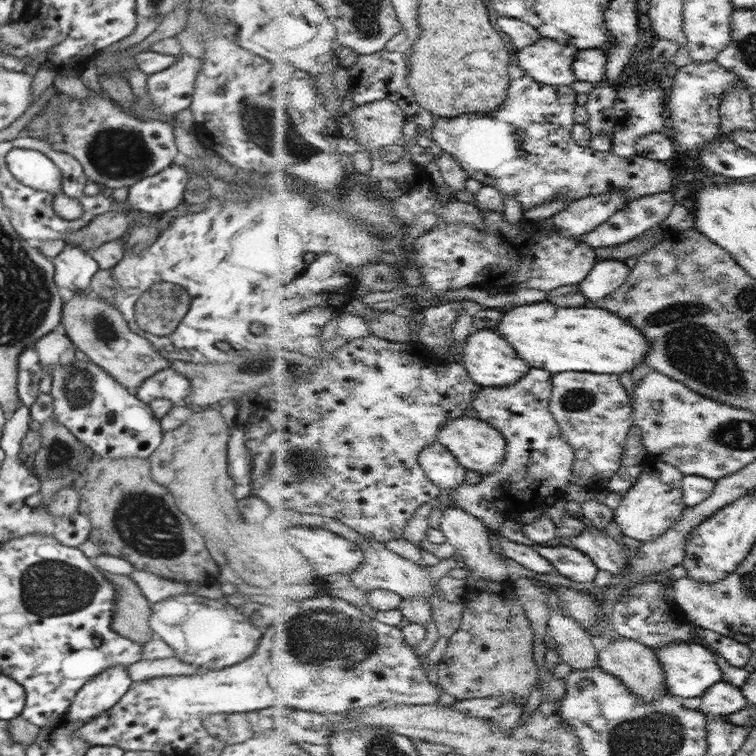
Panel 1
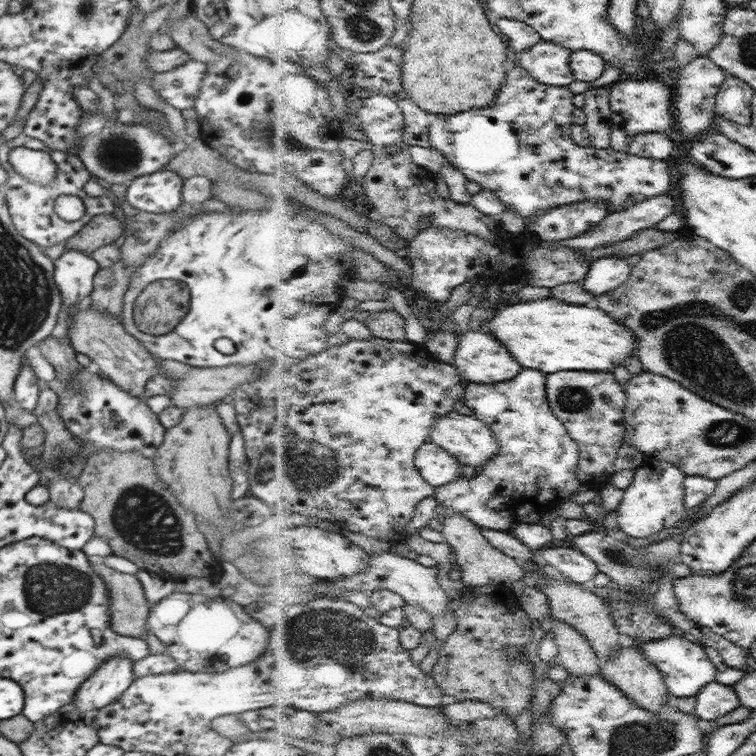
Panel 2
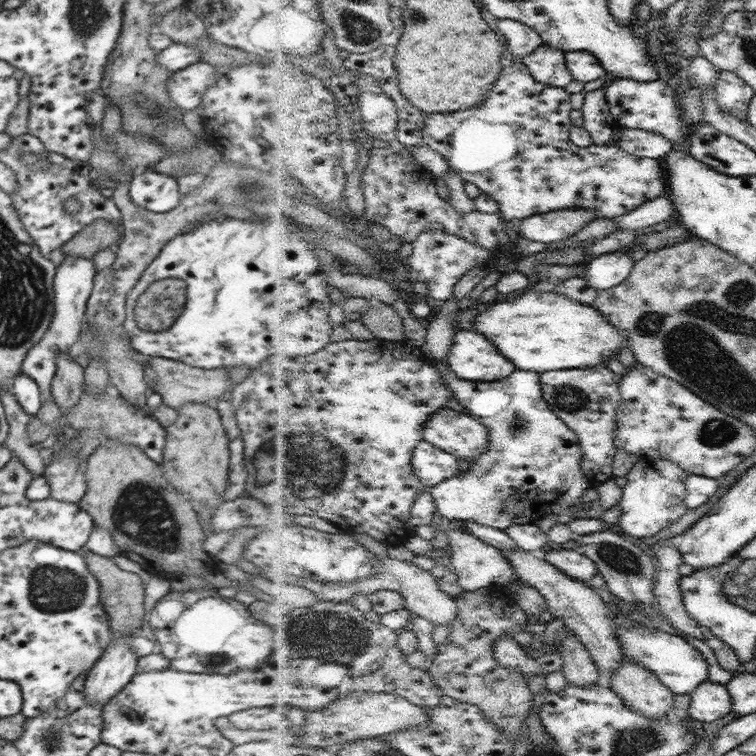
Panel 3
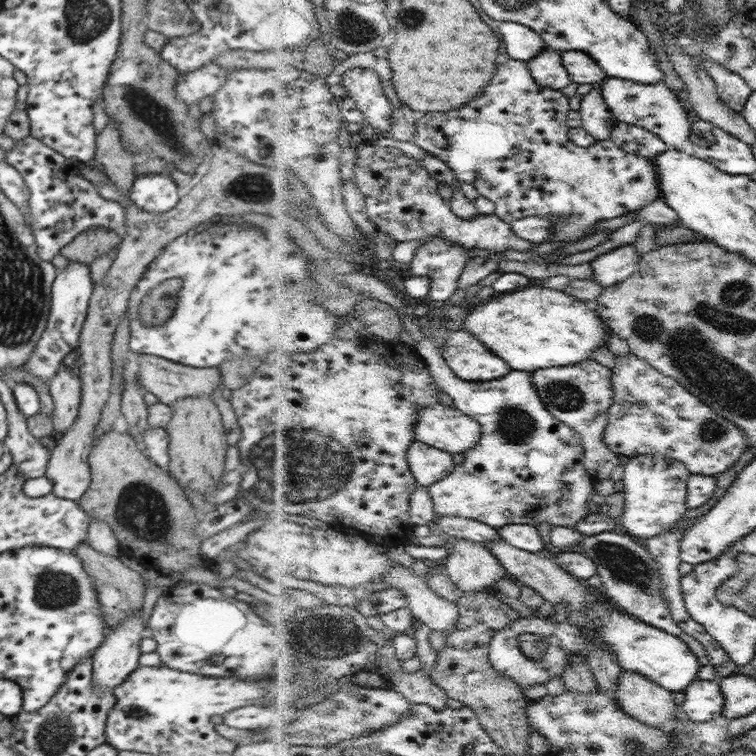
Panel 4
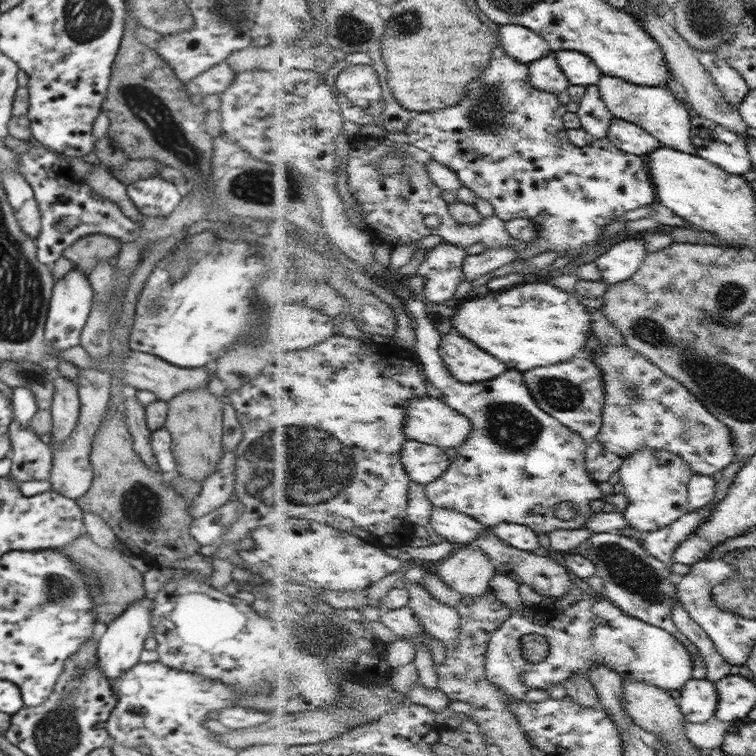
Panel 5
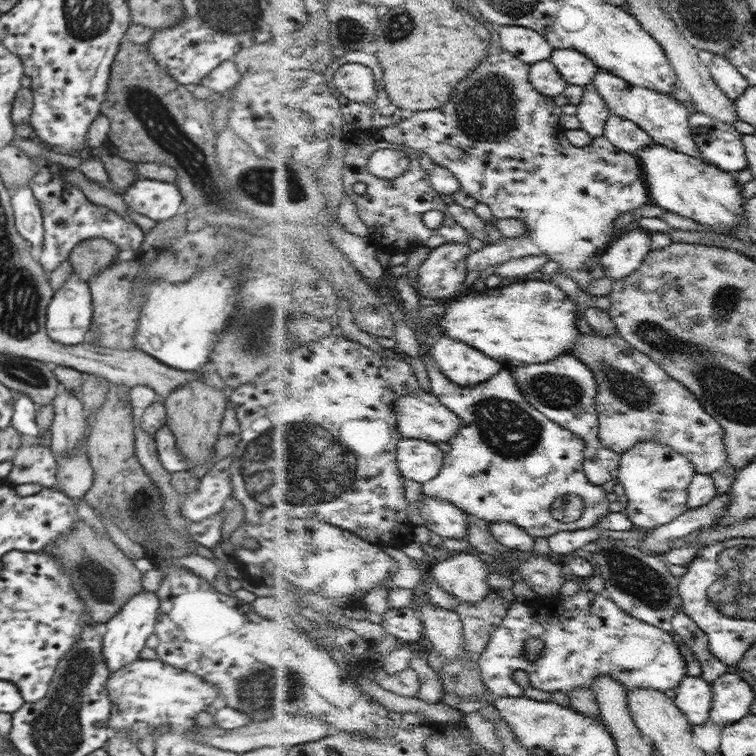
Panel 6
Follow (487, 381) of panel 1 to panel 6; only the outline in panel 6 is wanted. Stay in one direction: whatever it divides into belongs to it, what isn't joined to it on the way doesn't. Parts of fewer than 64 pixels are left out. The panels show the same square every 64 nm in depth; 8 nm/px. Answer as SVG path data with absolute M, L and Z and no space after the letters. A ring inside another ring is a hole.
M443 335L441 339L435 341L431 352L437 358L439 367L454 381L462 386L475 387L479 384L485 383L493 376L499 375L506 368L502 362L498 362L496 358L488 356L482 350L462 342L453 336Z

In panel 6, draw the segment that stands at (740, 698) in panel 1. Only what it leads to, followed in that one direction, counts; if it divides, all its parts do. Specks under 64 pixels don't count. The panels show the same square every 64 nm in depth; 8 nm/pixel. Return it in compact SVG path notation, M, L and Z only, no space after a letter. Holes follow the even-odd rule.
M688 676L678 687L678 706L689 716L694 725L711 719L714 706L714 686L703 677Z

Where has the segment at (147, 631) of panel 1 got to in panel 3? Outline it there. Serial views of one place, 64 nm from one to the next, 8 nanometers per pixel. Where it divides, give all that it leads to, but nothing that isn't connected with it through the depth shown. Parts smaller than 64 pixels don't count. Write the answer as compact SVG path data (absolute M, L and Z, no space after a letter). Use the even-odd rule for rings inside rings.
M85 547L78 550L85 556L90 572L101 584L101 601L108 616L109 626L112 632L122 635L137 635L142 627L144 616L146 616L145 585L141 578L134 572L122 570L111 557L94 554Z

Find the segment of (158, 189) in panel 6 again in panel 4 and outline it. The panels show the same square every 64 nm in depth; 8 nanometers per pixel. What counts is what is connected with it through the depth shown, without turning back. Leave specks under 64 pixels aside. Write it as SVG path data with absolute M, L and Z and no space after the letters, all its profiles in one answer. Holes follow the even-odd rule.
M168 174L140 175L127 193L131 202L144 212L169 212L180 200L178 186Z

